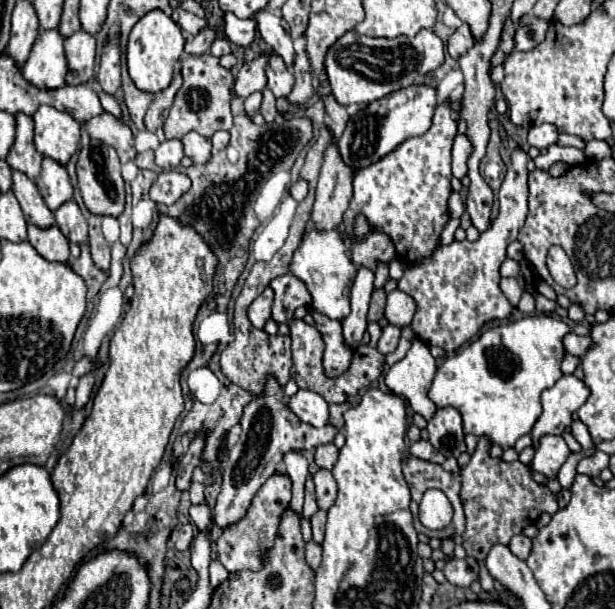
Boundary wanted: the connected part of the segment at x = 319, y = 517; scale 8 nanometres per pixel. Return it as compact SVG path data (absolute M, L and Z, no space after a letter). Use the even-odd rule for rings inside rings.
M317 512L313 518L311 518L311 528L313 528L313 540L317 544L323 542L323 530L325 530L325 512Z

